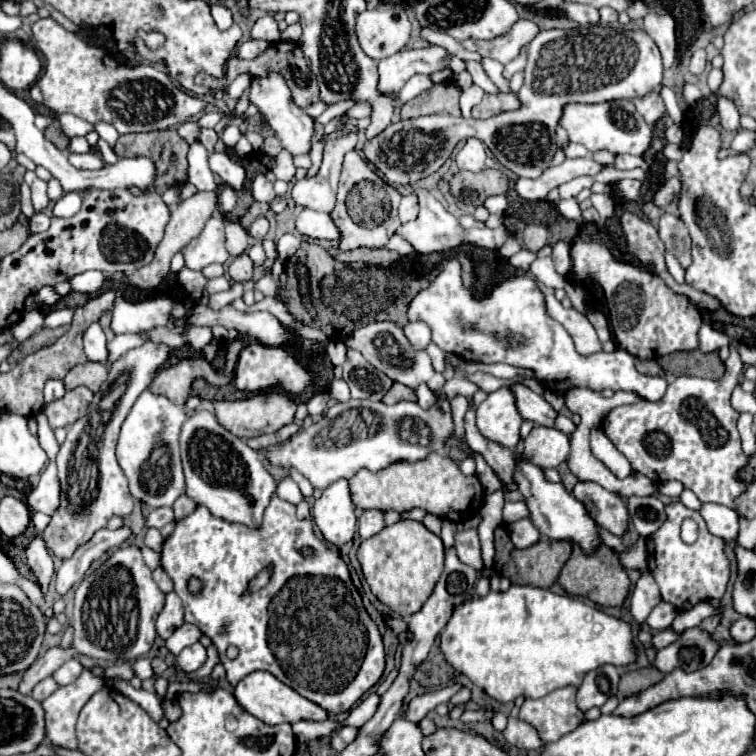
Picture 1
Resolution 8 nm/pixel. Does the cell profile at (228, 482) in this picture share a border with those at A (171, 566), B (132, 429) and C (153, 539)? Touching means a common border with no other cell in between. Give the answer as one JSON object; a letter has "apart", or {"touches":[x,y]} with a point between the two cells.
{"A":{"touches":[237,522]},"B":{"touches":[180,455]},"C":"apart"}

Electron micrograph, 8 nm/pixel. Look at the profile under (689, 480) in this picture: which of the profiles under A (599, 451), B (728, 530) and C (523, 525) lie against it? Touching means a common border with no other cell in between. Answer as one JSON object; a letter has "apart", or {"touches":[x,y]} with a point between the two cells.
{"A":{"touches":[616,447]},"B":{"touches":[719,503]},"C":"apart"}

